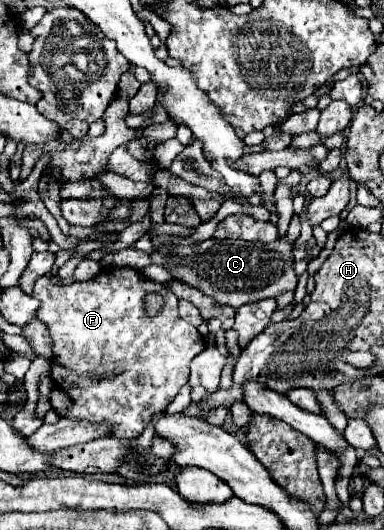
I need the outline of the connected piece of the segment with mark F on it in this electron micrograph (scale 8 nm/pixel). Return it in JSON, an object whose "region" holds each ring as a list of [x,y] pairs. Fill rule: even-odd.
{"region":[[[107,267],[97,277],[89,281],[75,281],[73,285],[55,285],[49,277],[39,277],[31,295],[41,301],[37,317],[47,325],[53,341],[51,379],[61,391],[69,395],[71,401],[63,417],[107,423],[111,427],[111,437],[133,439],[141,435],[151,417],[157,411],[165,411],[179,389],[189,381],[189,361],[205,347],[199,331],[179,317],[179,299],[175,297],[175,293],[165,289],[161,283],[153,283],[141,277],[139,271],[129,267]],[[149,293],[159,293],[163,297],[163,307],[157,315],[149,315],[145,309],[145,297]],[[105,363],[121,365],[123,371],[115,377],[105,377],[111,371],[91,371]]]}

